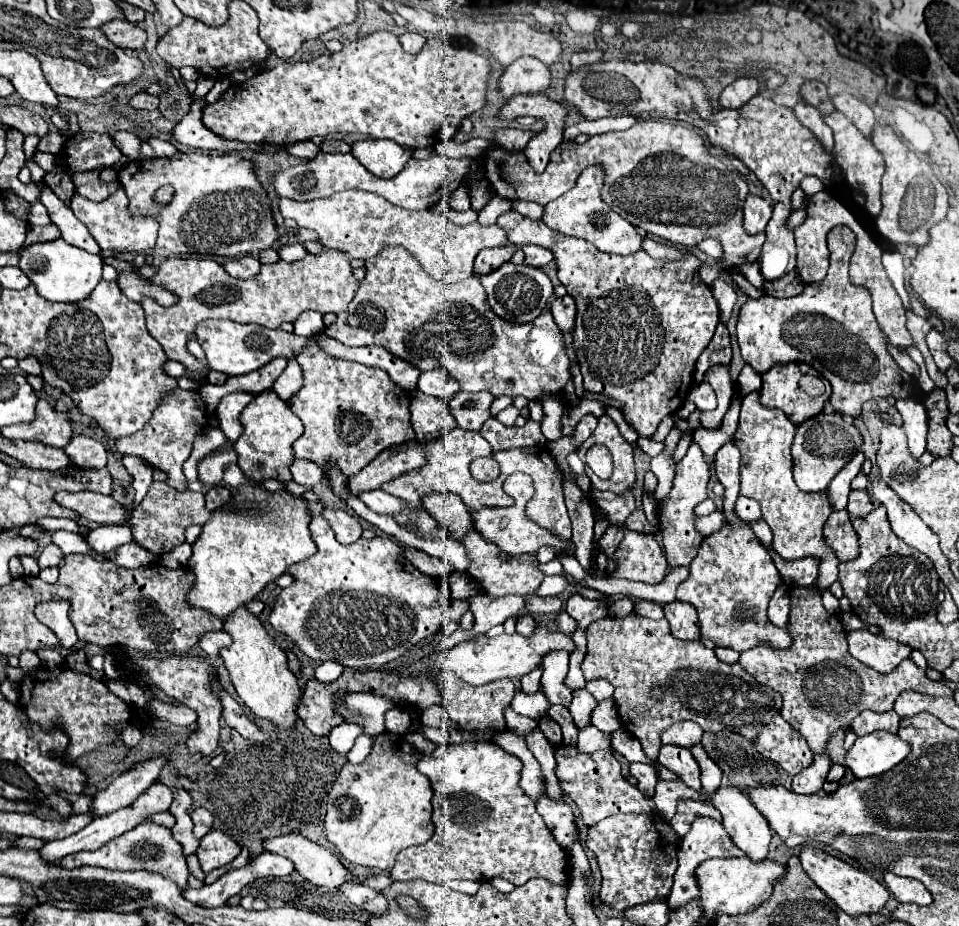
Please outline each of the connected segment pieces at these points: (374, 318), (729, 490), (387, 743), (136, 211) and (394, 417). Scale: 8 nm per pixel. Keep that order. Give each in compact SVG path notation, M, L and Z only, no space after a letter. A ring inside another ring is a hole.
M384 247L376 257L366 259L364 267L366 277L360 281L360 287L348 309L336 315L336 321L332 325L324 327L324 333L328 337L350 347L380 345L396 357L416 365L420 371L446 367L460 383L460 389L470 393L488 389L494 397L524 395L534 401L542 391L564 391L570 379L570 359L564 349L562 331L554 323L554 317L548 309L528 325L508 323L492 313L486 301L486 291L476 275L458 283L438 281L430 277L414 259L414 255L410 255L404 247Z
M728 441L714 455L714 475L724 485L724 515L730 523L736 523L736 517L732 515L732 505L736 503L740 491L738 467L740 467L740 451L732 441Z
M384 731L374 737L372 751L366 757L366 761L354 765L346 763L342 771L338 773L334 787L328 795L328 813L326 813L326 839L340 851L344 859L348 859L352 865L362 867L374 867L374 869L392 869L396 855L412 845L426 843L434 835L434 823L432 823L432 787L430 781L418 773L416 763L420 759L418 749L414 749L404 735Z
M182 153L164 161L162 159L132 161L118 171L118 181L130 199L128 209L132 215L154 215L158 219L160 231L154 251L162 257L190 253L190 255L224 255L236 259L244 255L256 255L258 251L272 247L272 243L278 237L268 193L264 191L254 173L254 163L242 153L226 153L226 155ZM160 185L172 185L176 193L170 205L156 209L152 197Z
M308 343L296 355L296 361L302 367L304 385L292 397L290 405L306 427L304 435L294 443L296 459L316 461L318 465L324 465L326 459L334 459L340 471L352 477L380 451L404 443L406 437L410 441L416 439L410 427L410 393L392 383L386 371L328 357L316 343Z

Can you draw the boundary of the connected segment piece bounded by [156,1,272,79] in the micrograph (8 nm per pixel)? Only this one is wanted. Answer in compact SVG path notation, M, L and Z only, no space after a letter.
M232 1L232 15L224 25L208 27L202 21L184 17L180 25L168 29L164 37L160 37L156 45L156 53L176 69L190 65L206 77L222 79L222 77L232 75L234 71L246 71L246 69L256 67L272 51L258 35L258 17L254 9L246 5L244 1Z

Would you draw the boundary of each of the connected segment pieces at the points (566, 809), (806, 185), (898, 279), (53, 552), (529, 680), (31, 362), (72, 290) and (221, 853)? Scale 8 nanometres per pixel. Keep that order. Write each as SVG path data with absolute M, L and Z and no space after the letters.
M546 795L540 797L540 805L536 805L538 813L542 815L544 823L552 831L556 843L566 851L566 857L572 857L572 843L576 839L576 829L574 829L574 813L566 801L552 801Z
M806 177L804 181L802 181L802 191L808 195L808 197L812 197L814 193L818 193L818 191L822 191L824 189L824 185L822 185L822 181L820 179L816 179L816 177Z
M886 251L886 253L882 255L882 263L884 263L884 269L886 269L886 273L888 273L894 289L896 289L898 295L900 295L905 310L907 310L910 305L910 297L905 287L902 253L900 253L900 251Z
M50 543L50 545L42 551L42 555L38 557L38 565L40 565L42 569L44 569L44 567L56 567L56 565L62 561L62 557L64 557L62 549L60 549L58 545Z
M540 666L538 667L538 669L535 669L534 671L531 671L530 673L524 675L521 678L522 691L527 694L536 692L540 687L542 672L543 669Z
M26 357L18 361L18 367L28 373L28 375L40 375L40 363L36 361L36 357Z
M64 239L22 247L18 261L18 267L28 275L32 285L38 289L38 295L48 301L80 301L82 297L88 297L88 293L92 293L102 279L102 265L104 263L100 255L92 255L66 243Z
M212 829L210 833L202 837L196 855L198 855L202 871L210 873L218 867L232 863L240 855L240 845L234 839L230 839L226 833Z

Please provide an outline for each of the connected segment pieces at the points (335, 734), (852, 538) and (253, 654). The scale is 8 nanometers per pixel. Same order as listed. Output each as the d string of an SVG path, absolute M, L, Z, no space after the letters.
M342 723L342 725L336 725L330 729L328 741L334 747L334 751L338 751L340 755L348 755L348 751L352 749L358 735L362 735L362 729L358 729L358 725Z
M832 511L824 523L824 541L834 549L840 563L858 557L858 535L850 523L848 511Z
M238 607L222 619L222 631L232 637L232 645L220 649L220 657L224 659L238 697L256 717L272 721L272 725L280 731L290 731L298 719L296 705L300 701L300 687L294 673L288 669L286 653L276 645L274 637L268 635L260 619L246 607Z

